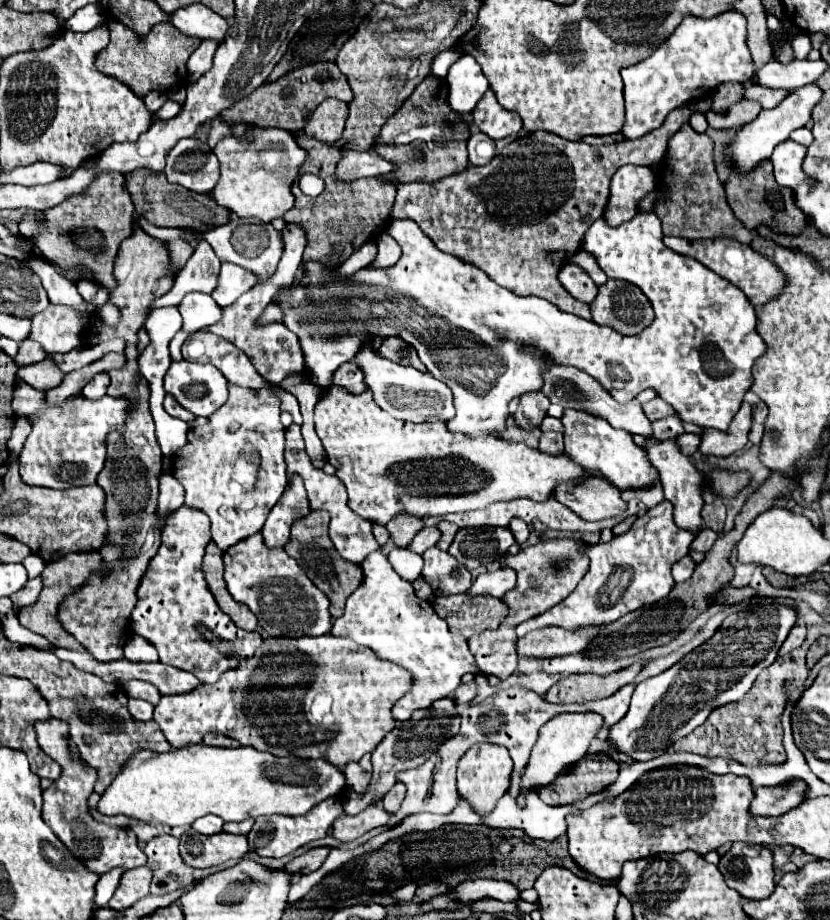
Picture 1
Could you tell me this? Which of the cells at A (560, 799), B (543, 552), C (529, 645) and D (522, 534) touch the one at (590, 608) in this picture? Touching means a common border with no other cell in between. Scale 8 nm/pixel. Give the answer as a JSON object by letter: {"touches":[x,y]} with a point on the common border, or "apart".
{"A":"apart","B":{"touches":[569,593]},"C":{"touches":[559,628]},"D":"apart"}

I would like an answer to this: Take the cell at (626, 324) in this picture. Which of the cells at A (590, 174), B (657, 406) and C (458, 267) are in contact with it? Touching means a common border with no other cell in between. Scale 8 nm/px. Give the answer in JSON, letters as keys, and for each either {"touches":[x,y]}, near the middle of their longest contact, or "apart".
{"A":{"touches":[590,312]},"B":"apart","C":{"touches":[644,295]}}

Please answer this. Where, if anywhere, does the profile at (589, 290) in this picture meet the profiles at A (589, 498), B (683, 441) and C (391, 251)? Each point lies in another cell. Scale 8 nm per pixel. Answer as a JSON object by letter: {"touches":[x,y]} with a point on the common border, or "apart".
{"A":"apart","B":"apart","C":"apart"}

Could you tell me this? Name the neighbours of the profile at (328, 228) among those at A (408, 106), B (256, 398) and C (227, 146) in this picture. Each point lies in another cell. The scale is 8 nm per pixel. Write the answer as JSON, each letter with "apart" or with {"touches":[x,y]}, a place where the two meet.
{"A":{"touches":[388,180]},"B":"apart","C":{"touches":[302,149]}}

